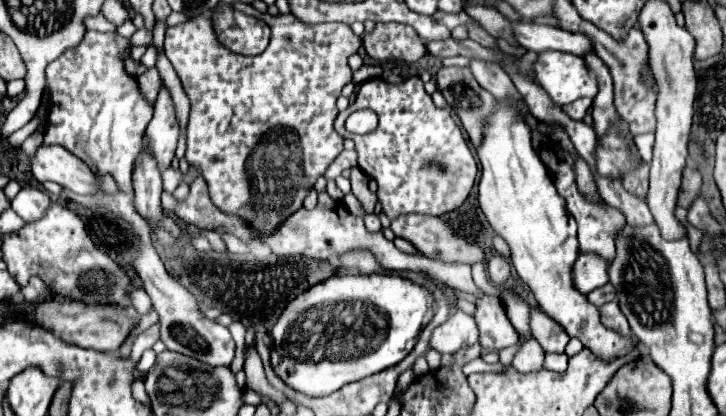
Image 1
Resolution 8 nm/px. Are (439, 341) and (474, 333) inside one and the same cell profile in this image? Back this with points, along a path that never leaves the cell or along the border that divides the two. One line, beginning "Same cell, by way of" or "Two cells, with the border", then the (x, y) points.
Same cell, by way of (473, 332)

